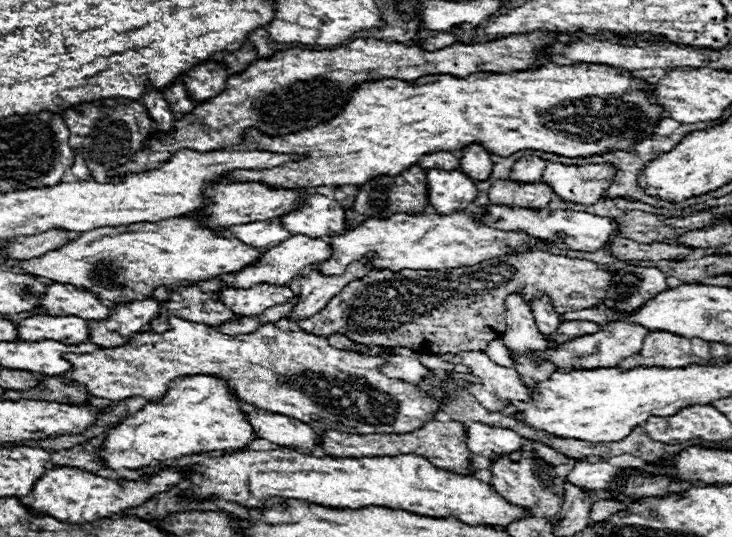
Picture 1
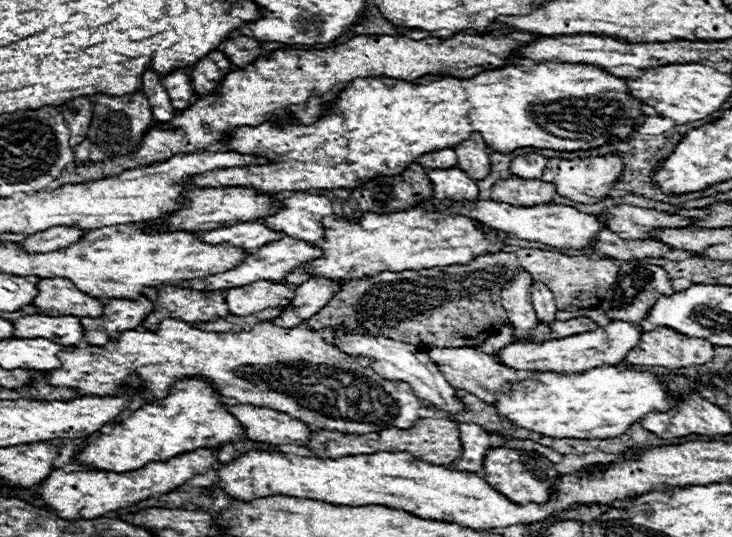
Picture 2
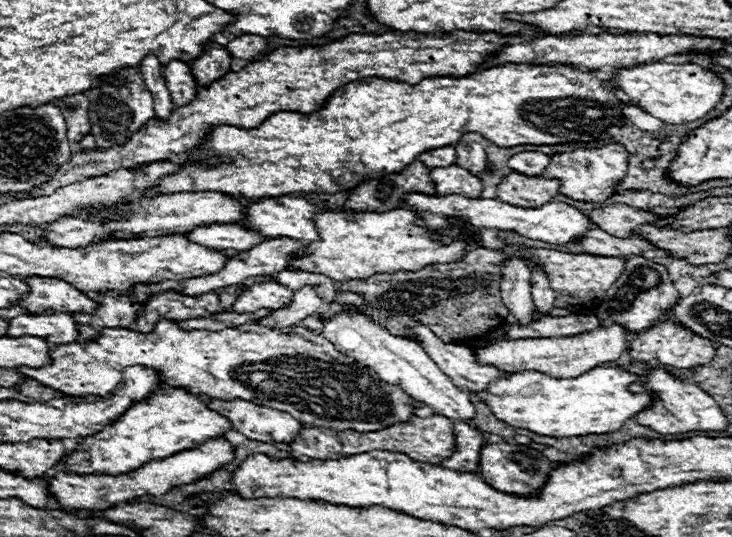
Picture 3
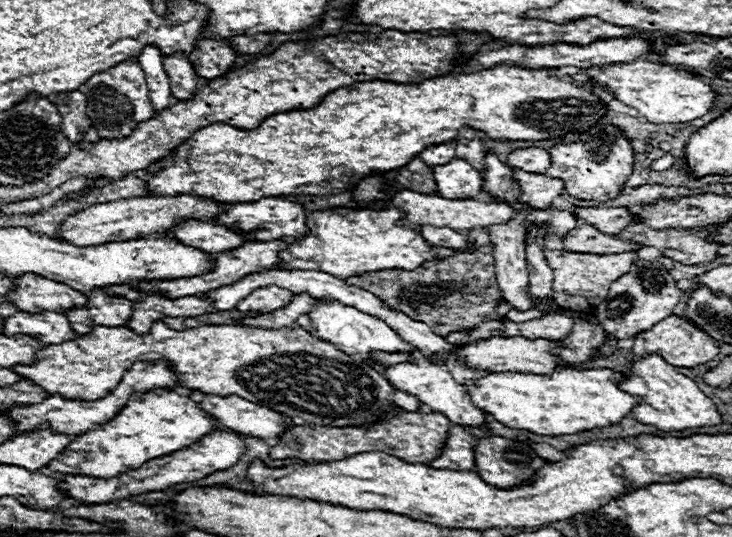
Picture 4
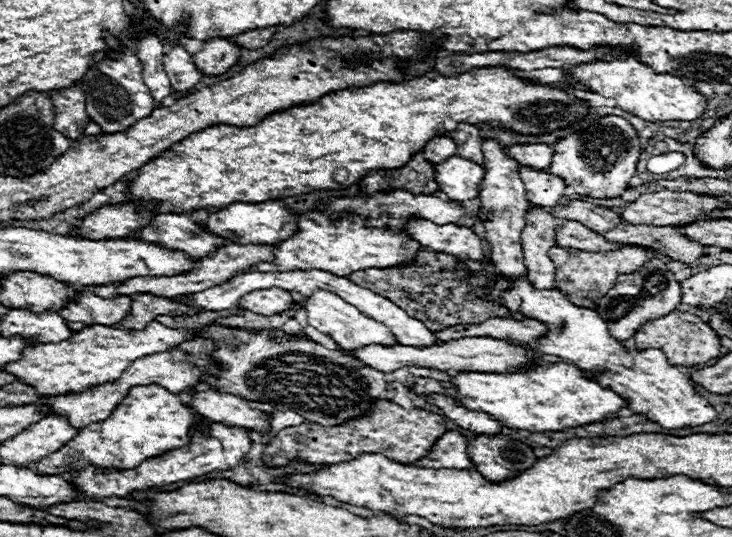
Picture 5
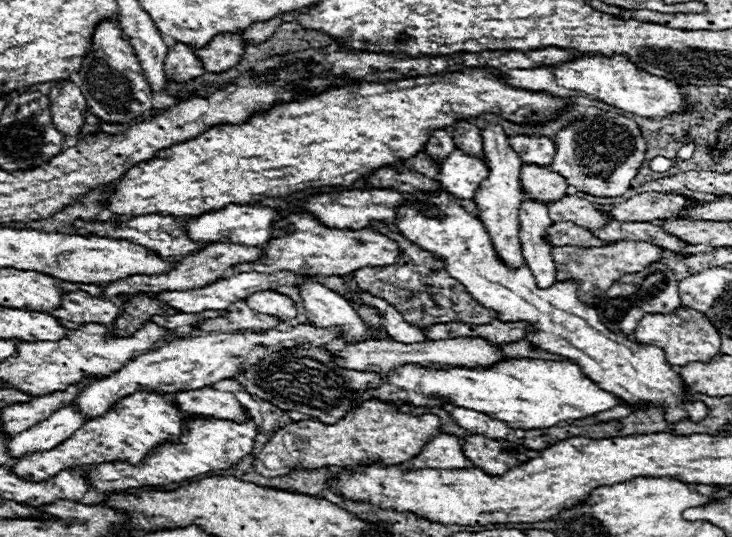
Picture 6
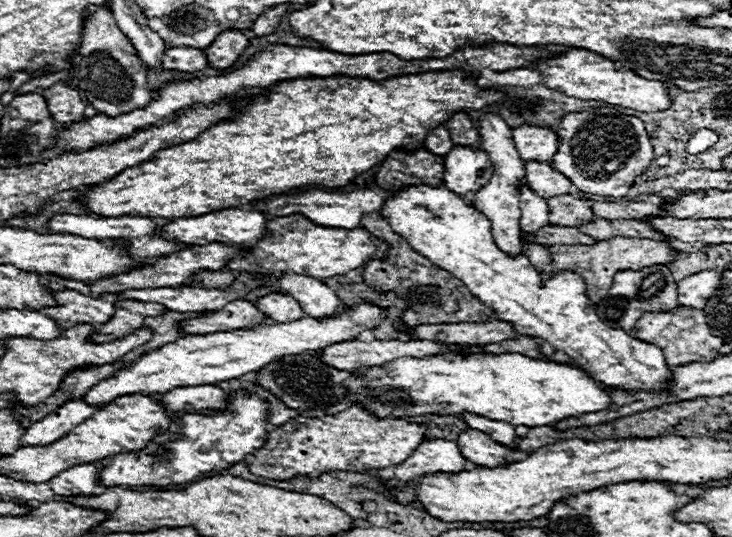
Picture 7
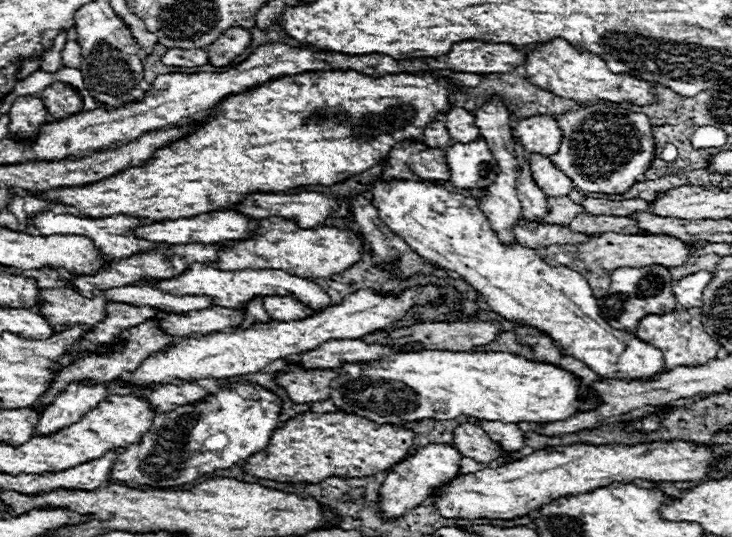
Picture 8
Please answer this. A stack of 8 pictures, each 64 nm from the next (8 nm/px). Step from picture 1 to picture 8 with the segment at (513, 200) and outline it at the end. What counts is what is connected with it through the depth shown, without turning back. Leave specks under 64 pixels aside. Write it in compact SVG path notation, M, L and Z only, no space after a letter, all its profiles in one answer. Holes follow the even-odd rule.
M532 154L530 162L544 162L544 164L530 164L536 184L544 190L546 196L568 196L574 190L574 182L554 166L550 158L542 158L542 154Z

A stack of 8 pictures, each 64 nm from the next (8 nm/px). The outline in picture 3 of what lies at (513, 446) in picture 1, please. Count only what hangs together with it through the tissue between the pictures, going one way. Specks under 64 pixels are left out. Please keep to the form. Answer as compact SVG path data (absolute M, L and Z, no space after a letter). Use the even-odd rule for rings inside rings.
M454 422L456 450L450 458L442 460L438 466L460 470L460 472L478 472L478 456L484 444L482 434L466 422Z

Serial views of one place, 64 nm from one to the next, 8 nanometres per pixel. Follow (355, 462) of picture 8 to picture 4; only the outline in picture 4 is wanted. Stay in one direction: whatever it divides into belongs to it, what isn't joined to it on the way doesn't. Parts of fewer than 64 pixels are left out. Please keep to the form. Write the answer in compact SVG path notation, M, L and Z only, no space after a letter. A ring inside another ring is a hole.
M400 412L394 418L380 418L372 426L344 426L344 428L322 428L322 426L294 426L286 430L278 444L270 446L272 460L300 458L306 462L336 462L350 458L360 452L386 452L412 464L426 464L440 454L450 430L450 420L438 412Z

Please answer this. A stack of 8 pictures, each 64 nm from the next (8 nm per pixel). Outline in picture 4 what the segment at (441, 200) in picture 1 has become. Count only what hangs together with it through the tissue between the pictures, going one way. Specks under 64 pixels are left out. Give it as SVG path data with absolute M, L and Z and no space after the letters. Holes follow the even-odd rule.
M454 158L448 164L432 168L434 180L438 184L438 192L444 198L476 198L482 192L482 174L472 168L468 162Z

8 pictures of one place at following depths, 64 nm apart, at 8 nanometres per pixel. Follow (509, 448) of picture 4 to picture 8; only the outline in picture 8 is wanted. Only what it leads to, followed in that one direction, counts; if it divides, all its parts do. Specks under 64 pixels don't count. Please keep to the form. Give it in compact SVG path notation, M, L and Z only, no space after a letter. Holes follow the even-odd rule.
M462 422L454 430L454 448L462 456L468 456L468 458L472 458L476 462L484 462L484 464L494 462L504 456L502 448L474 422Z

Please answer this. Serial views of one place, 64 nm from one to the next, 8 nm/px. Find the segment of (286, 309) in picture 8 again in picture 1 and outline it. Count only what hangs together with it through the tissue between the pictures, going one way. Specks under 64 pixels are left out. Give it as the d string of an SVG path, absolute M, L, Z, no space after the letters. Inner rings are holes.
M256 284L252 288L220 288L218 298L240 316L256 316L266 308L276 304L284 304L294 296L288 286L274 286L274 284Z

